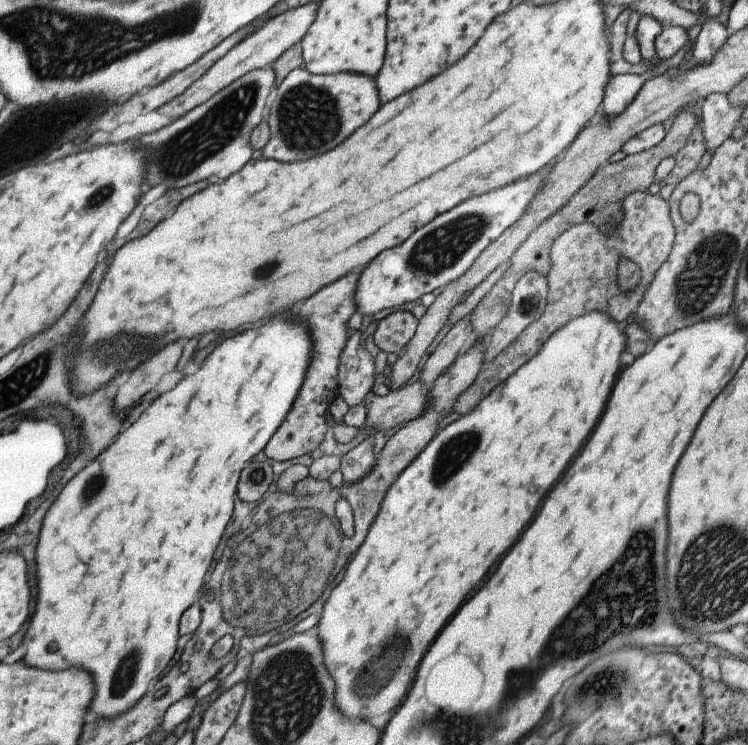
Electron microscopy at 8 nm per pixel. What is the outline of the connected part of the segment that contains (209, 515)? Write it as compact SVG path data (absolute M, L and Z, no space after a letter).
M284 318L276 324L264 324L232 340L226 340L206 358L206 362L200 366L198 372L180 380L180 384L172 392L166 392L164 396L154 400L139 417L135 417L127 424L114 444L104 449L92 464L77 472L76 476L64 485L50 505L50 510L46 511L40 529L40 540L36 546L38 600L36 600L36 610L32 614L30 626L24 634L22 644L26 648L26 654L22 660L26 666L36 666L42 670L66 670L72 666L86 670L94 680L94 700L88 706L89 719L113 719L130 711L170 664L180 636L179 620L185 613L184 610L190 608L200 598L201 591L206 586L204 583L206 572L214 560L212 556L224 536L224 528L228 520L232 518L232 508L236 502L236 486L238 486L238 476L242 472L242 466L266 446L268 438L276 432L278 424L282 424L282 418L290 412L294 396L298 394L302 380L306 376L306 366L310 362L310 348L312 342L306 328L286 322Z

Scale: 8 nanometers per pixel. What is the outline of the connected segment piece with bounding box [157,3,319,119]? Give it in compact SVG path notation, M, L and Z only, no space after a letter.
M319 3L304 5L266 21L262 28L240 41L234 48L231 48L217 63L214 63L204 72L194 84L188 86L181 95L169 100L165 105L159 106L157 111L170 118L177 119L198 105L204 104L204 101L218 94L223 88L226 88L247 72L270 67L281 54L284 54L296 43L301 42L307 28L314 20L315 10L318 5Z

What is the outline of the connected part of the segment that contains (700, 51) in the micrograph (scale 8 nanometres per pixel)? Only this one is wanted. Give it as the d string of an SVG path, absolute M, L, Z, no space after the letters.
M710 17L702 25L702 30L693 43L693 56L698 65L710 65L728 37L726 27L717 20L717 17Z

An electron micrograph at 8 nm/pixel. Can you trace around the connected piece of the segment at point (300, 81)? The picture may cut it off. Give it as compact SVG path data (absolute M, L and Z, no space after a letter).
M303 66L295 68L277 86L266 120L271 135L262 149L263 158L296 162L324 154L366 124L378 108L376 79L370 75L353 72L317 75Z

